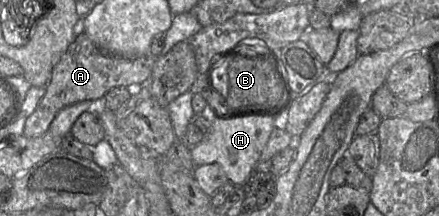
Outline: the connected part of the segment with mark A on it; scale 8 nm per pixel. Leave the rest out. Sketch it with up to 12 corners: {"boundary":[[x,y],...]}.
{"boundary":[[85,33],[54,66],[24,136],[61,109],[147,83],[155,58],[110,55]]}

